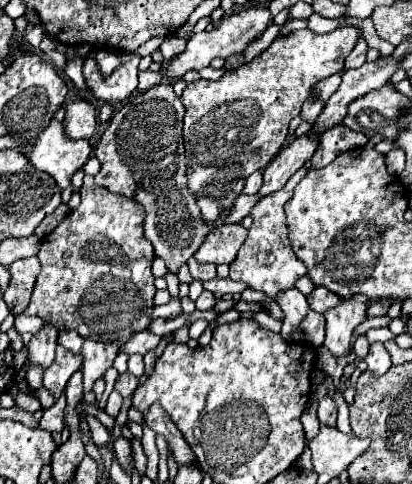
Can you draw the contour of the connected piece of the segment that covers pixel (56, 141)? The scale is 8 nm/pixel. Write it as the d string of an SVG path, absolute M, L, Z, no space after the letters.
M53 119L37 137L35 149L25 155L35 169L49 173L57 181L57 187L65 189L71 185L71 177L87 163L91 145L87 139L67 139L61 121Z

